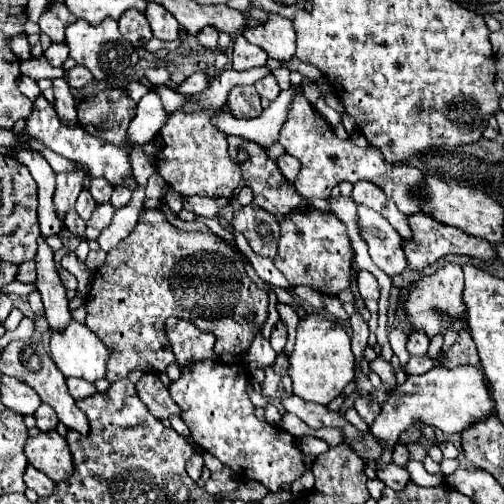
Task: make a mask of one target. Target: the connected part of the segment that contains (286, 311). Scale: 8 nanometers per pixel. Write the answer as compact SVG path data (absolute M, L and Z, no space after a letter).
M276 304L276 310L278 310L278 316L280 316L280 320L286 324L286 328L288 328L288 342L286 342L286 348L284 348L284 352L286 354L290 354L292 352L292 348L294 348L294 334L296 334L296 326L298 326L298 312L292 308L292 306L288 306L288 304Z

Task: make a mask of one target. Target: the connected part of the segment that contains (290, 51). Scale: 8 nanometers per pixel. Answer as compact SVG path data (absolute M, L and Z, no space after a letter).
M270 14L270 18L264 24L254 24L246 26L242 30L242 36L260 48L268 52L270 58L276 60L290 60L296 52L296 34L292 28L292 20L286 20L278 14Z

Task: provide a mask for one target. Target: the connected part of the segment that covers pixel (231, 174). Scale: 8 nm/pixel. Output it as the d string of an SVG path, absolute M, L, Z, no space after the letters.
M198 112L198 114L172 114L172 118L162 126L163 158L157 162L160 175L182 196L234 196L242 184L242 174L236 162L228 156L226 134L216 130L210 124L210 118L216 112Z

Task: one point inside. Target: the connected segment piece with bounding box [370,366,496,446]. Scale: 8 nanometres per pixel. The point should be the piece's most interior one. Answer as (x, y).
(450, 400)

